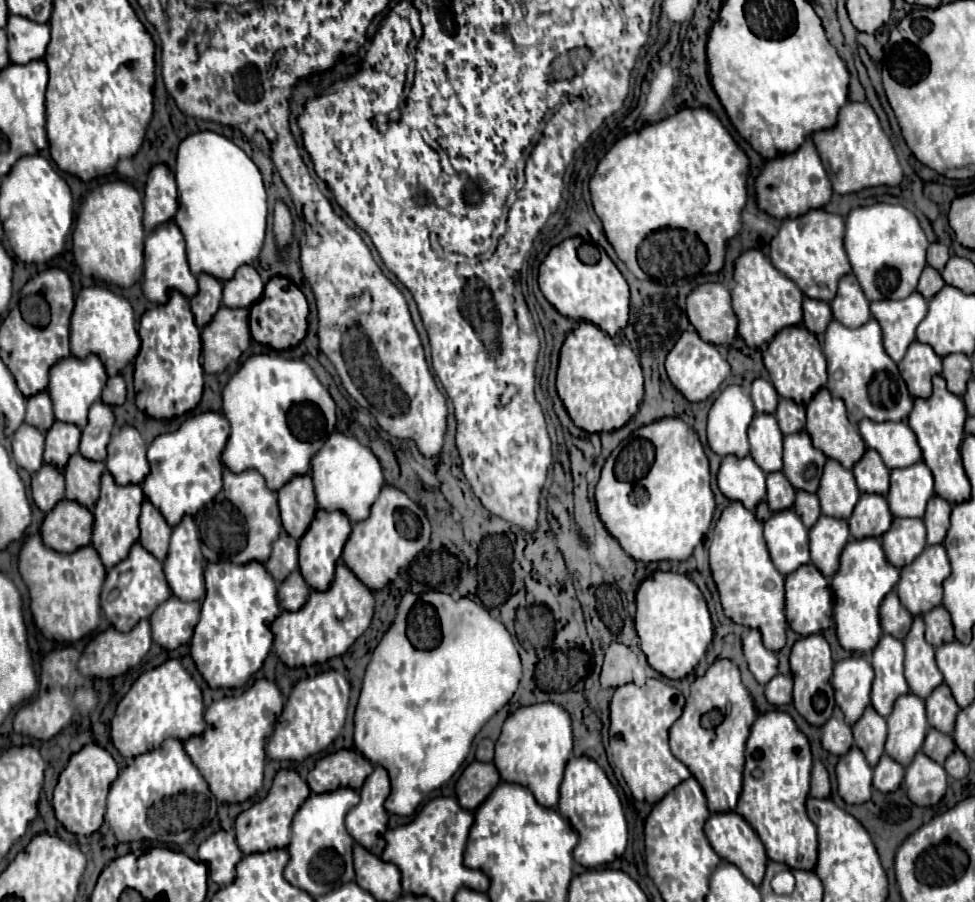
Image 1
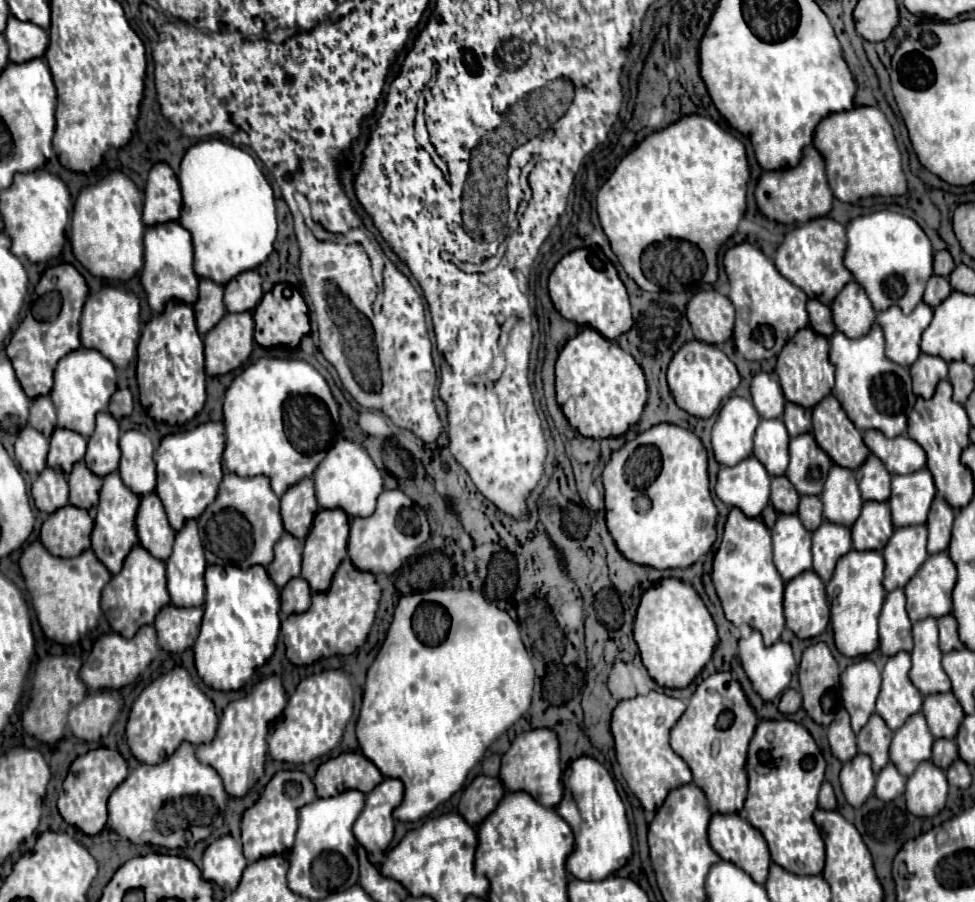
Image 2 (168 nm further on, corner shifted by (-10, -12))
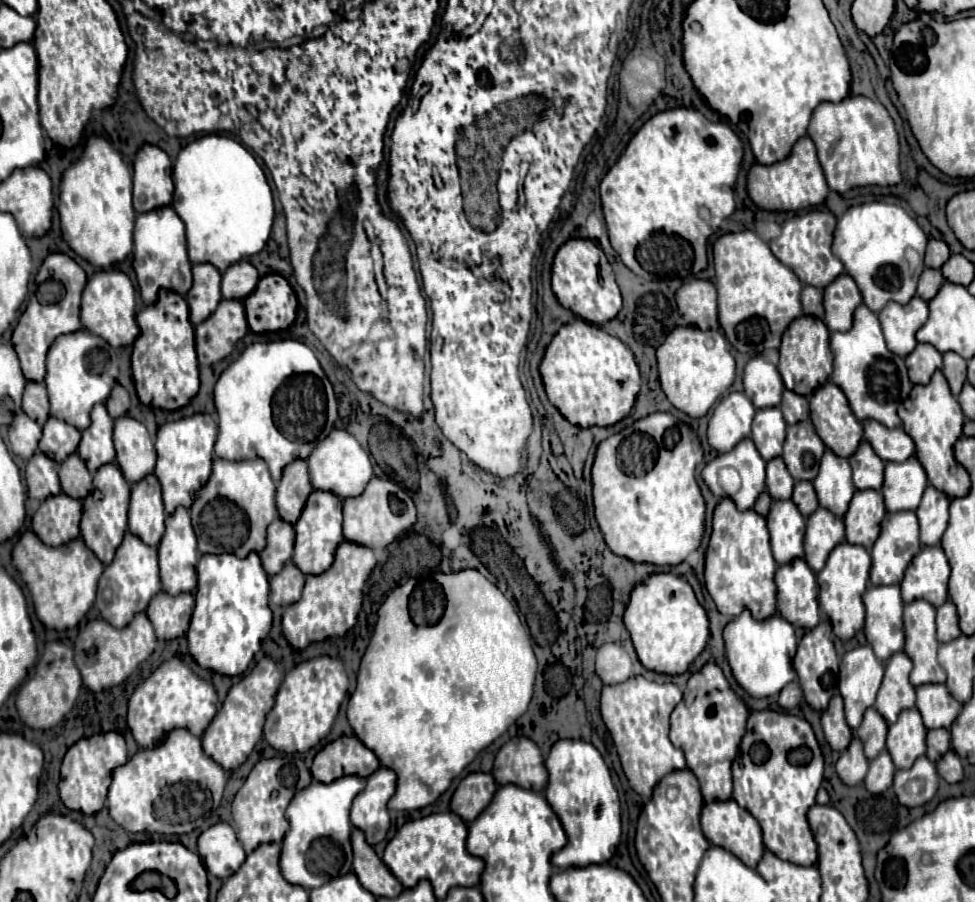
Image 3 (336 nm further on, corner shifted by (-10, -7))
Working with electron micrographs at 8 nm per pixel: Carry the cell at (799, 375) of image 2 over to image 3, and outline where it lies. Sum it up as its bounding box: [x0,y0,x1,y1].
[779,315,833,395]

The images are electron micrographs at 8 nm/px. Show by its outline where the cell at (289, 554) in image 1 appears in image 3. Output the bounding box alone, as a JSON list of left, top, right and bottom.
[259,519,295,577]

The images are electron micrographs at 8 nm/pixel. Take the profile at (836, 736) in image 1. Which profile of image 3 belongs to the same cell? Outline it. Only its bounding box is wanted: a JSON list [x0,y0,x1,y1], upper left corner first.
[821,695,853,751]

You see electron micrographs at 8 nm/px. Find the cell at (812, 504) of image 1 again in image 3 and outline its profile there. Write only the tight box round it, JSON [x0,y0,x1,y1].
[791,481,819,517]

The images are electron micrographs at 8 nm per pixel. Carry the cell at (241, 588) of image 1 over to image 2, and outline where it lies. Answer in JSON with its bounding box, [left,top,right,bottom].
[193,566,281,690]

